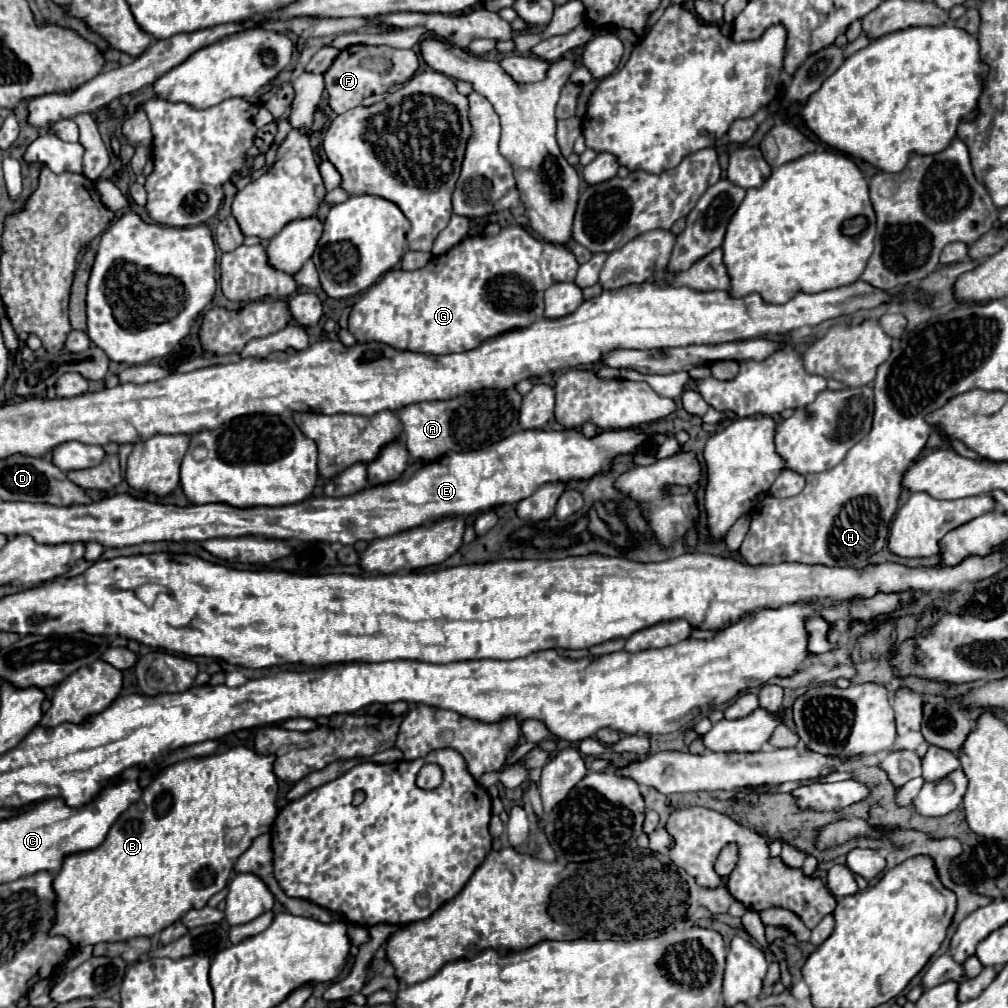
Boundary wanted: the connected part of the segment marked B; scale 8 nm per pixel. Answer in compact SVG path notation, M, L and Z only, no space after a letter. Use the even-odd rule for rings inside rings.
M235 747L219 755L169 765L149 787L145 787L141 799L119 815L99 847L63 857L61 871L53 879L57 899L49 935L67 937L77 949L97 943L129 941L135 937L155 937L165 927L179 921L187 911L205 907L229 881L239 855L249 849L257 835L269 833L277 819L279 809L275 801L279 787L271 765L271 755L257 755L247 747ZM239 825L247 825L245 837L239 845L225 847L225 829Z

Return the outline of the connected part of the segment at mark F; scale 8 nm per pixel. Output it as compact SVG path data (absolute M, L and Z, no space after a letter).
M351 45L343 49L331 67L323 73L329 103L361 103L373 93L383 93L397 83L405 83L415 75L419 59L411 49L393 49L387 45Z

